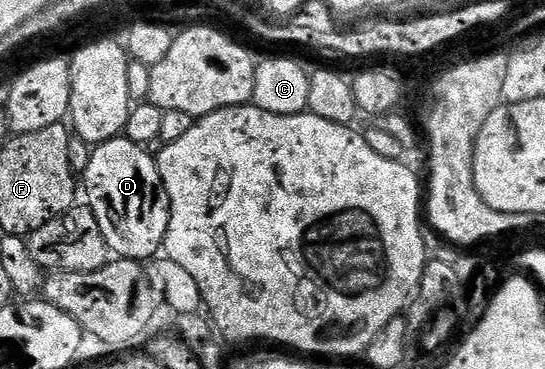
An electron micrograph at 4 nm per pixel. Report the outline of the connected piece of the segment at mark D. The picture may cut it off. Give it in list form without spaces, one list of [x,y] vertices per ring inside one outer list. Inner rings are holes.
[[[116,138],[96,145],[90,151],[90,162],[83,173],[83,192],[89,198],[88,207],[99,222],[104,240],[116,257],[147,262],[162,251],[170,226],[170,198],[161,181],[155,157],[145,151],[142,145],[126,138]]]

